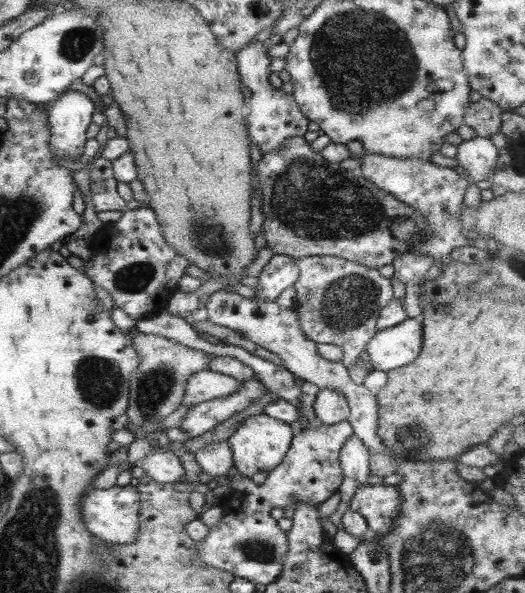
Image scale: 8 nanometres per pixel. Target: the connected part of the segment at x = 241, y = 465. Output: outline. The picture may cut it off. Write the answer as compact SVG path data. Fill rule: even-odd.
M265 414L253 415L245 419L235 429L231 438L227 439L232 452L234 467L247 478L252 478L258 472L269 473L284 461L285 455L290 449L291 441L297 433L296 430L296 425L289 425Z

